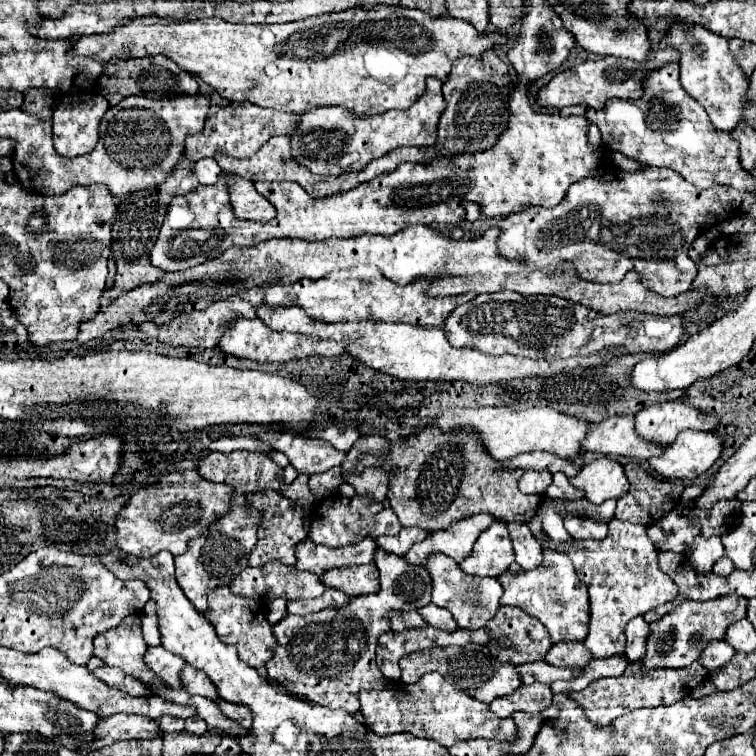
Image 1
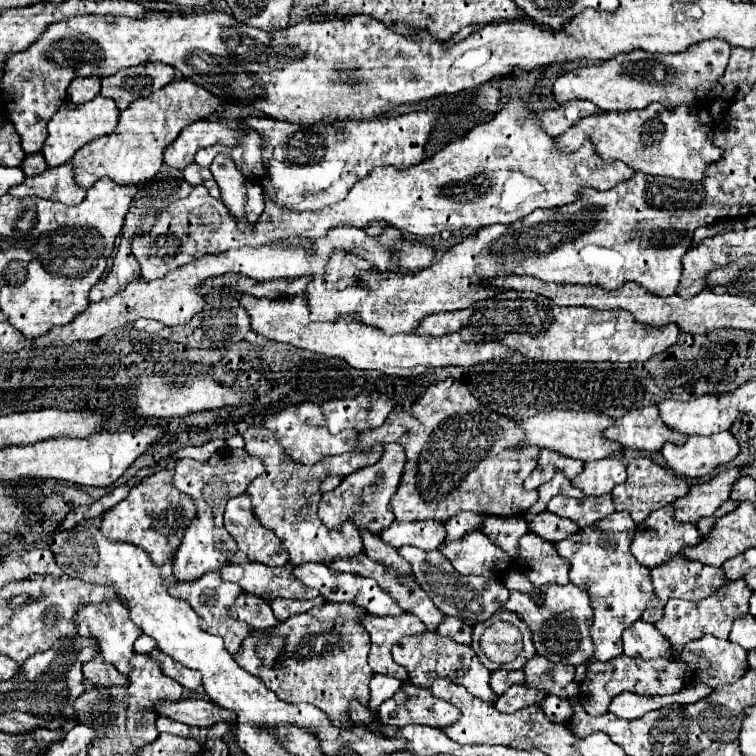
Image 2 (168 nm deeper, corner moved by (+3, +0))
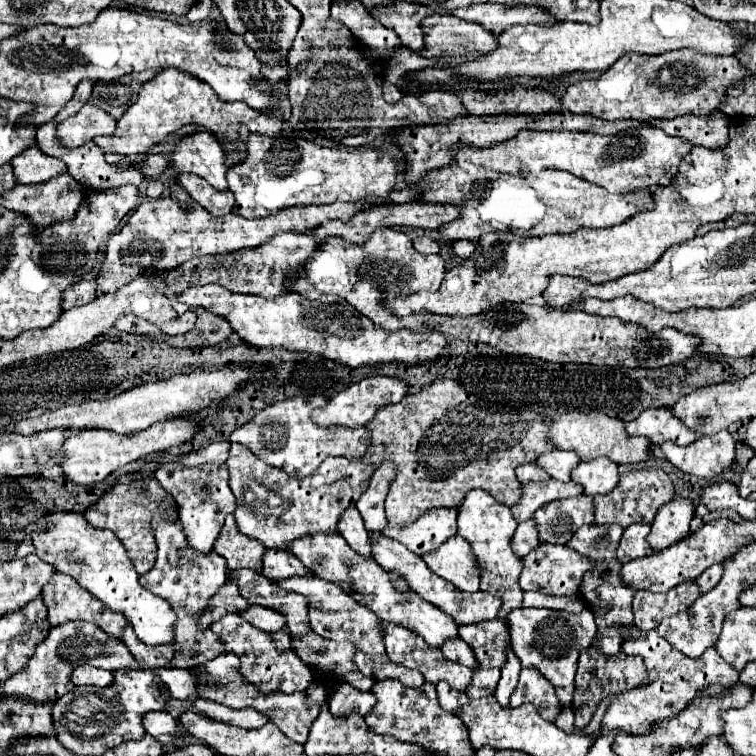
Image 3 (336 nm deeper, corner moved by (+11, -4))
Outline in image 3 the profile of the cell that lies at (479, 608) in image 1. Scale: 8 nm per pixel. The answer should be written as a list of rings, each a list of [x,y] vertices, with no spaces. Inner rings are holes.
[[[379,537],[373,541],[373,559],[385,567],[385,571],[393,571],[397,575],[401,575],[409,587],[413,591],[417,591],[425,601],[429,601],[431,605],[439,607],[443,613],[447,613],[449,617],[455,619],[457,625],[469,625],[469,623],[479,623],[479,621],[487,621],[487,619],[495,619],[497,613],[499,613],[499,607],[501,607],[501,599],[497,599],[495,595],[491,595],[489,591],[477,591],[477,593],[463,593],[463,591],[457,591],[457,587],[453,587],[449,581],[441,579],[439,575],[435,575],[427,563],[413,555],[405,545],[393,541],[393,539],[387,539],[387,537]]]

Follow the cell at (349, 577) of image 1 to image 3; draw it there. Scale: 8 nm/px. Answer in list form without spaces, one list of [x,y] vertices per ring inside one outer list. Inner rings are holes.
[[[267,549],[267,553],[265,553],[265,559],[263,559],[263,575],[267,579],[271,579],[271,581],[289,579],[293,575],[313,577],[313,573],[307,571],[307,567],[301,565],[295,555],[289,555],[287,551],[273,551],[273,549]]]

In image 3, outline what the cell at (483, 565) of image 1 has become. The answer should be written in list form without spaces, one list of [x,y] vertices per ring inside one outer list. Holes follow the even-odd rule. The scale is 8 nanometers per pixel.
[[[449,537],[437,551],[425,553],[423,561],[459,591],[479,591],[481,573],[477,571],[477,557],[463,537]]]

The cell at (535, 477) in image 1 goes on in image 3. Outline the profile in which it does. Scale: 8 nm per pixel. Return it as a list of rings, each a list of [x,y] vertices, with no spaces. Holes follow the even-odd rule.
[[[525,463],[525,465],[517,467],[517,479],[519,479],[519,483],[545,481],[545,479],[549,479],[549,473],[545,473],[545,469],[537,467],[535,463]]]

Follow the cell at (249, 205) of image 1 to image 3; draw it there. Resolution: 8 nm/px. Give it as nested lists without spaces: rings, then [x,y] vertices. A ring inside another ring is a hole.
[[[209,131],[189,135],[179,141],[171,155],[171,163],[177,173],[195,173],[201,175],[217,191],[227,191],[227,165],[225,153],[219,147],[217,139]]]

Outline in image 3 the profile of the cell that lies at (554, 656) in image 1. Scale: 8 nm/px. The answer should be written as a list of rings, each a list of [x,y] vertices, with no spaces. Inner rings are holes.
[[[525,667],[519,675],[519,683],[511,695],[511,707],[519,707],[523,703],[533,703],[539,715],[547,721],[555,721],[561,703],[551,687],[551,683],[533,667]]]

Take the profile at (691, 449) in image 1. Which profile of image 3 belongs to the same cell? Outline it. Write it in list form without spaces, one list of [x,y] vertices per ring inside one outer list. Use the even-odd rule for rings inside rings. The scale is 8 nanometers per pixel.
[[[719,431],[707,437],[699,437],[695,443],[685,447],[675,445],[673,441],[665,441],[661,451],[665,459],[683,473],[713,481],[727,467],[731,467],[735,459],[735,441],[729,431]]]

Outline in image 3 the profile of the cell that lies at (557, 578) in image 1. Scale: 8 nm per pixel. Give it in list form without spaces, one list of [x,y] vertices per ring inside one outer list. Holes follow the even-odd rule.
[[[513,609],[507,615],[509,633],[511,633],[511,647],[513,653],[519,657],[521,667],[535,667],[545,675],[561,699],[563,707],[571,707],[573,699],[573,677],[577,669],[579,653],[589,649],[595,643],[597,627],[593,621],[593,613],[583,609],[581,613],[567,613],[555,609]]]

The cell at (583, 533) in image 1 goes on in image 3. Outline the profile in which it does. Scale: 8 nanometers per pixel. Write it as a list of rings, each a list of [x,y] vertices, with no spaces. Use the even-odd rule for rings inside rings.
[[[529,519],[519,523],[515,535],[513,535],[513,551],[517,557],[525,557],[531,549],[543,545],[541,539],[537,537],[537,521]]]

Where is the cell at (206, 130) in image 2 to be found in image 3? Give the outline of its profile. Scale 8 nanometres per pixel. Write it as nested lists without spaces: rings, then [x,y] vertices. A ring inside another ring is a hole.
[[[155,153],[155,155],[147,155],[143,161],[139,161],[139,167],[141,167],[141,173],[145,177],[155,177],[159,173],[163,173],[167,169],[167,157],[165,153]]]

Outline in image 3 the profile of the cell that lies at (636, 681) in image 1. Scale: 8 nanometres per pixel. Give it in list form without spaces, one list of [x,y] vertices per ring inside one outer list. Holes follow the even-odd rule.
[[[589,647],[587,651],[581,653],[579,657],[579,667],[577,667],[577,675],[575,675],[575,693],[573,693],[573,711],[575,711],[575,727],[585,727],[597,705],[601,703],[603,697],[607,697],[609,693],[625,693],[629,689],[641,687],[647,683],[647,667],[643,663],[641,657],[629,657],[625,653],[617,653],[617,655],[605,655],[601,651],[597,651],[595,647]]]

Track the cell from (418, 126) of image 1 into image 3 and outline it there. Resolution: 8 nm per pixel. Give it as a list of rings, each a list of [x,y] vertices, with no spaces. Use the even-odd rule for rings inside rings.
[[[245,125],[239,129],[241,141],[247,145],[247,159],[239,165],[233,165],[227,171],[229,189],[235,195],[233,213],[241,217],[267,217],[277,211],[295,207],[295,205],[323,205],[335,201],[359,201],[365,195],[373,195],[379,199],[387,199],[389,191],[397,179],[397,161],[391,153],[383,149],[329,149],[321,147],[315,141],[307,139],[283,139],[283,137],[261,137],[249,133]]]

